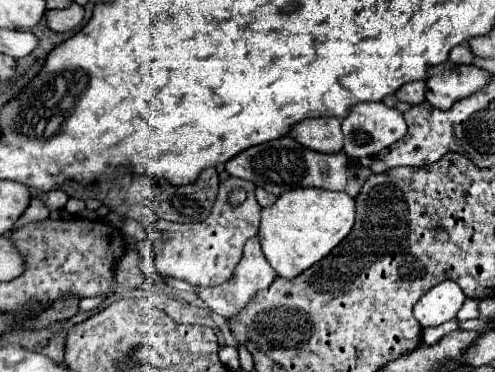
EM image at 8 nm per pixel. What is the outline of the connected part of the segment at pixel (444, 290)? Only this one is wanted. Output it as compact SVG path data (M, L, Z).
M454 281L438 283L414 305L414 317L422 327L436 327L456 317L466 295Z

